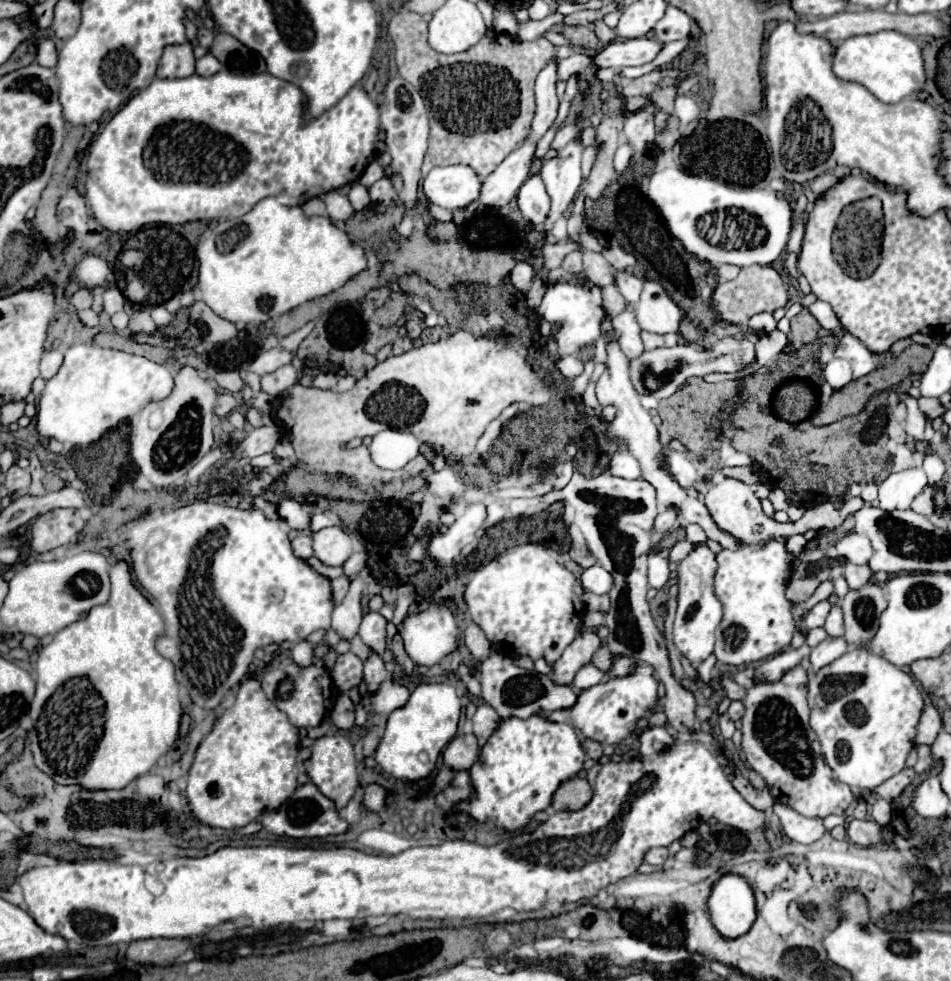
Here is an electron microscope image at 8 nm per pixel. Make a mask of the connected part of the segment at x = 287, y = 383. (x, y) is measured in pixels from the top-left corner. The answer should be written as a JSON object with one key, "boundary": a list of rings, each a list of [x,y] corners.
{"boundary":[[[287,364],[287,366],[277,368],[271,374],[265,374],[261,378],[261,388],[271,396],[281,396],[281,392],[291,388],[295,382],[297,382],[297,372],[291,364]]]}

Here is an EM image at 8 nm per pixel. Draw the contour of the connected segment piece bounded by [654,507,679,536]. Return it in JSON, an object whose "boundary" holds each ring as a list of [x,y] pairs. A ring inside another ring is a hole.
{"boundary":[[[671,507],[660,516],[657,516],[654,522],[655,531],[660,535],[665,536],[667,532],[672,530],[675,524],[675,517],[677,517],[678,514],[678,511]]]}

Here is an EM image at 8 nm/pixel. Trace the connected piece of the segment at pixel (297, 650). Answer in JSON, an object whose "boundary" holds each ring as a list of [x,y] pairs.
{"boundary":[[[307,640],[297,642],[297,644],[291,648],[291,652],[293,652],[293,662],[295,662],[299,668],[307,668],[307,666],[319,662],[319,658],[315,656],[315,644],[311,644],[311,642],[307,642]]]}

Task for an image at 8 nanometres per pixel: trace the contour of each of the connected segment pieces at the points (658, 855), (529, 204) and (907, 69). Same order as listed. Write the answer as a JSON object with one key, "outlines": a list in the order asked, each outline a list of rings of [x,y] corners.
{"outlines":[[[[649,848],[645,852],[645,862],[653,864],[653,866],[661,866],[667,860],[667,848]]],[[[529,176],[523,182],[517,194],[517,204],[519,204],[521,214],[531,226],[541,228],[545,224],[551,210],[551,198],[545,190],[541,176]]],[[[877,32],[867,36],[853,36],[837,46],[833,58],[833,72],[841,80],[863,84],[873,96],[885,104],[897,104],[913,92],[925,88],[927,74],[919,44],[901,32]]]]}

